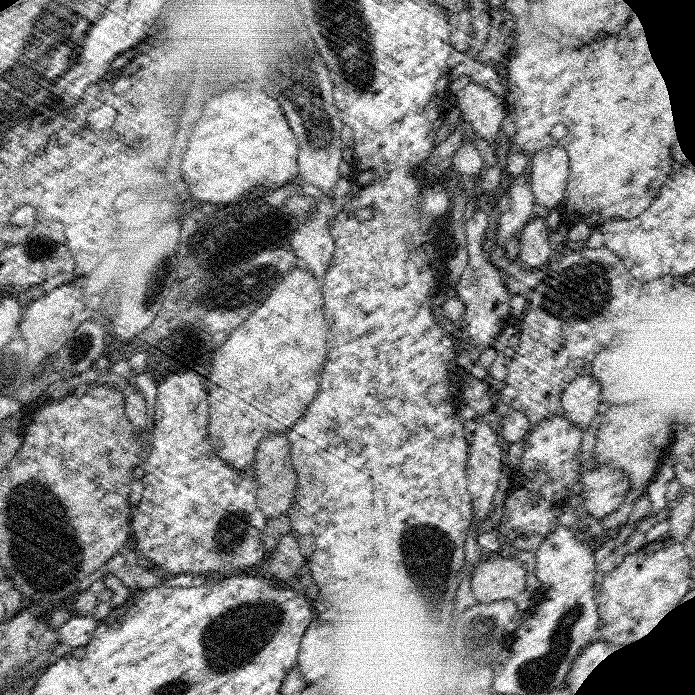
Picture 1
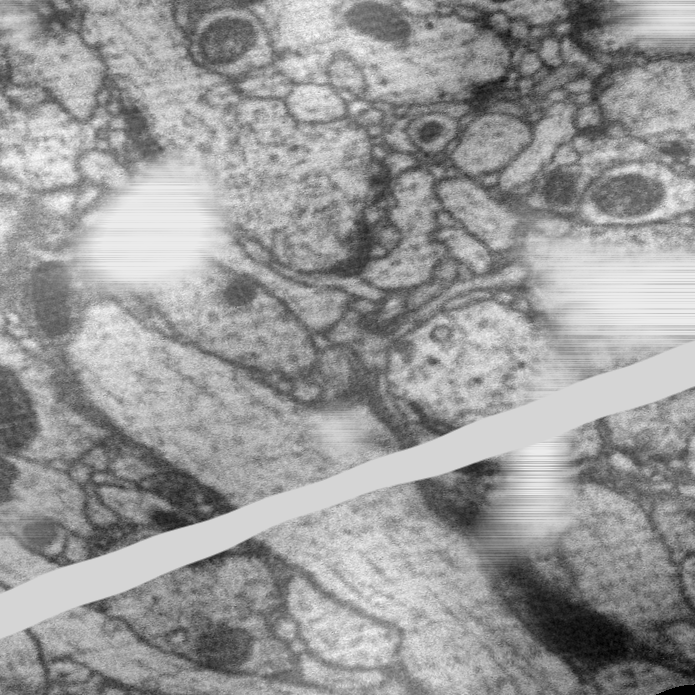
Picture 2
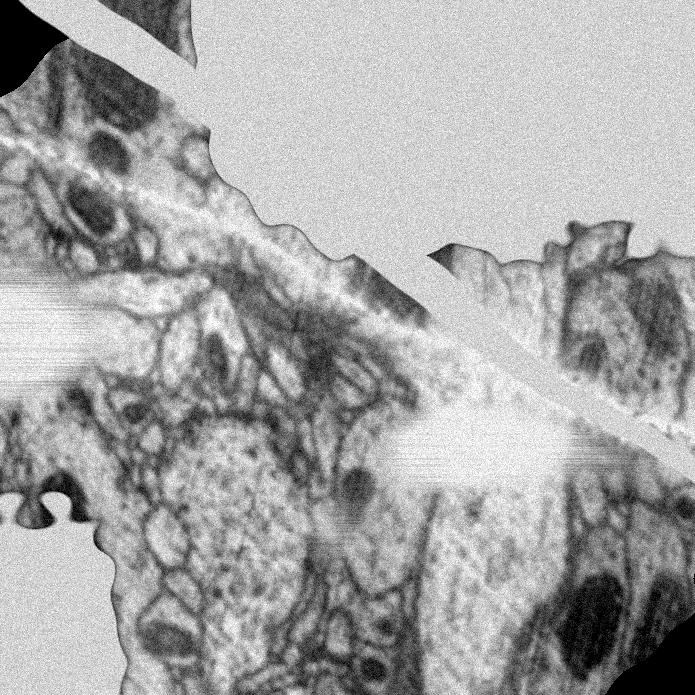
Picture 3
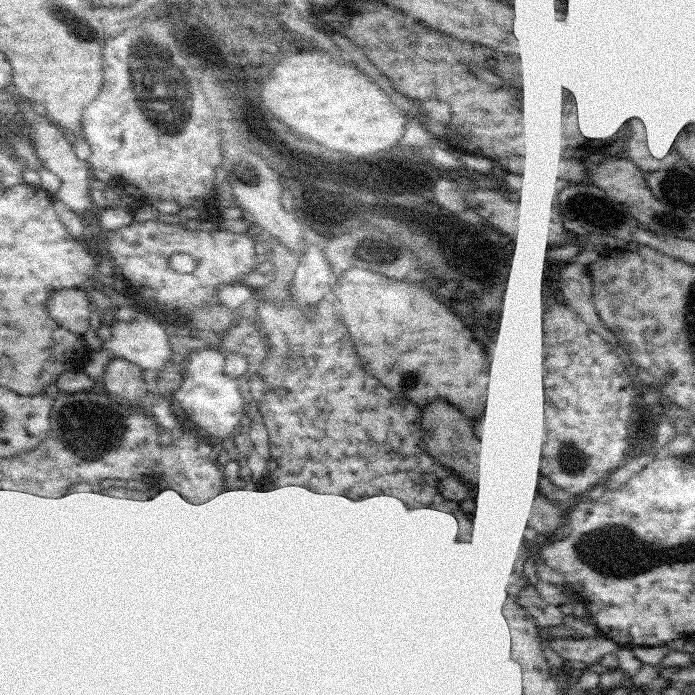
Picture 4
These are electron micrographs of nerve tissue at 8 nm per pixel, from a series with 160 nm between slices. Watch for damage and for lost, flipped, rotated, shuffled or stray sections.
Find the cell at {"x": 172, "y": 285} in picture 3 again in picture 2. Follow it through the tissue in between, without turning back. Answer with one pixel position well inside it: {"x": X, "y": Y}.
{"x": 556, "y": 128}

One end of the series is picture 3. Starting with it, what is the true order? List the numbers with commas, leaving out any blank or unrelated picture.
3, 2, 4, 1

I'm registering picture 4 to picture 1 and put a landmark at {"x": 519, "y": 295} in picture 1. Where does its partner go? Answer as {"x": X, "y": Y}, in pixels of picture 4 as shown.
{"x": 151, "y": 391}

